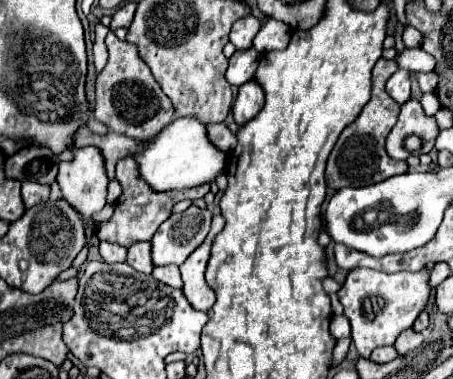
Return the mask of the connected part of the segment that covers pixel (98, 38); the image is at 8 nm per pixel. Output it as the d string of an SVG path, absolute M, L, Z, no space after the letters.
M97 25L95 29L95 43L93 43L93 61L95 61L95 73L101 73L101 69L107 65L107 47L105 47L105 35L109 33L107 27Z

